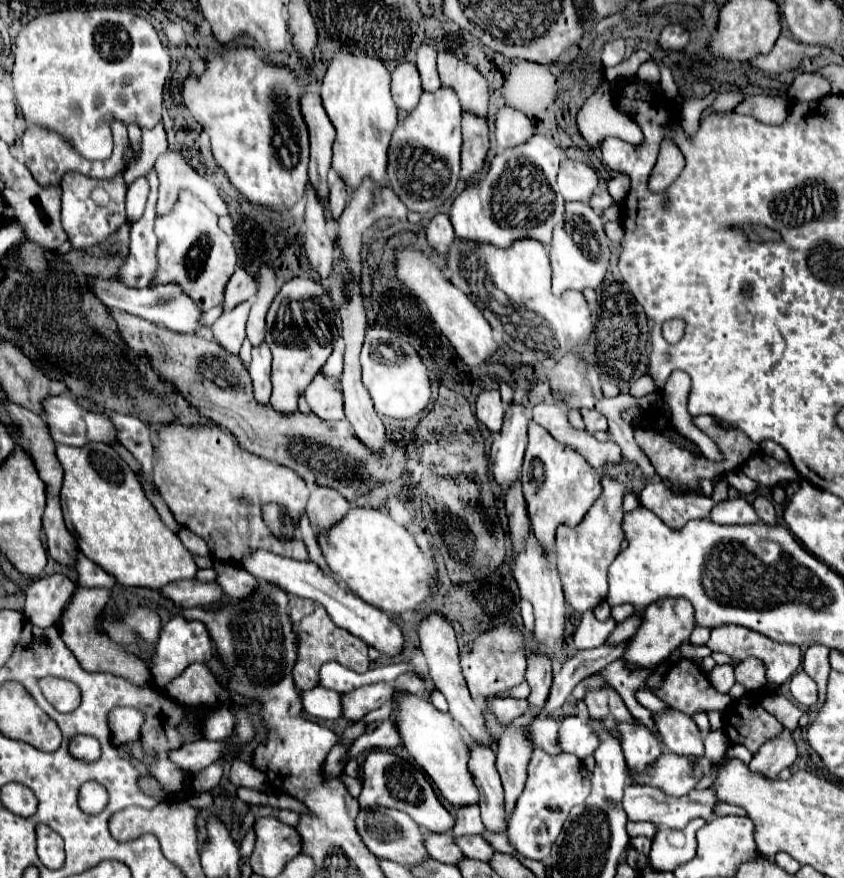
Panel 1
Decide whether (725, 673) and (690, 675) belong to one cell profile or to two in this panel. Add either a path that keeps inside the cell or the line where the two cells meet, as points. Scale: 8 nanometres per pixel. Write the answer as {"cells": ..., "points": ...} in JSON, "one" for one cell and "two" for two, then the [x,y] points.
{"cells":"two","points":[[708,678],[711,681],[712,687],[715,688],[717,692],[722,692],[723,694],[729,695]]}

